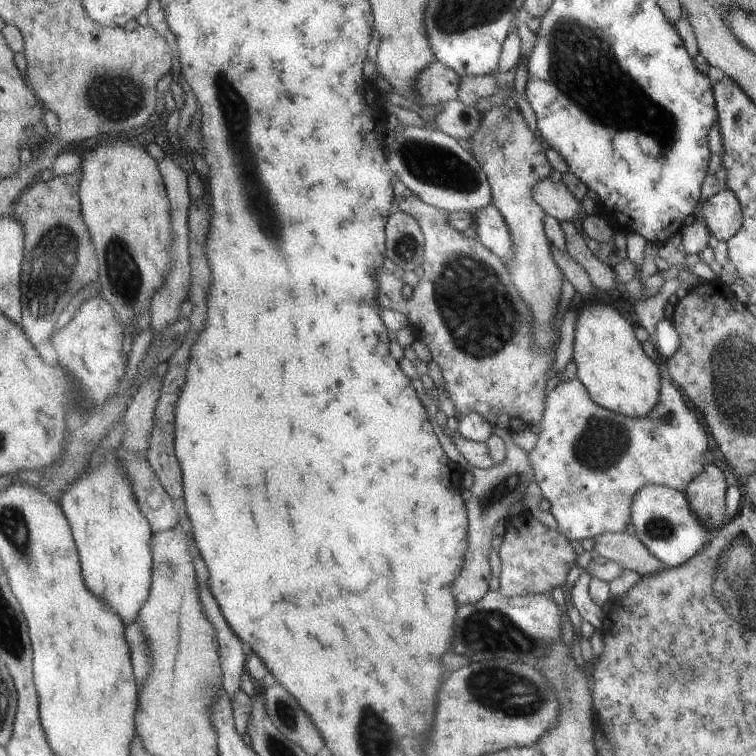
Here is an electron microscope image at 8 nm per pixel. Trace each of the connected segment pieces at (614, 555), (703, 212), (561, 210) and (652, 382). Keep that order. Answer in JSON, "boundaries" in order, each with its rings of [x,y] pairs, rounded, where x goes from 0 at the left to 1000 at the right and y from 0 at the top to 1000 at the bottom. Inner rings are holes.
{"boundaries":[[[[813,704],[787,709],[786,729],[803,742],[812,742],[824,753],[840,757],[851,763],[881,753],[839,712],[827,704]]],[[[954,250],[935,266],[925,265],[914,291],[930,295],[937,310],[948,319],[960,320],[980,300],[980,275],[963,250]]],[[[718,238],[705,251],[708,266],[721,278],[722,284],[735,287],[742,295],[761,291],[769,283],[769,267],[741,241]]],[[[782,399],[763,414],[758,471],[765,500],[780,520],[782,529],[821,552],[848,554],[860,550],[864,537],[870,534],[872,492],[848,466],[835,431],[796,399]]]]}

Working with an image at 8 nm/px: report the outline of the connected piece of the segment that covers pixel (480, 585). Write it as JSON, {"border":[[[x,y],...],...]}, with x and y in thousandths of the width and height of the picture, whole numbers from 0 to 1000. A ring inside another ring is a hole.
{"border":[[[668,574],[665,582],[669,586],[669,606],[664,614],[655,615],[647,622],[626,619],[628,643],[623,646],[623,657],[616,664],[619,688],[623,690],[620,704],[620,728],[616,730],[615,745],[607,767],[599,772],[599,788],[607,794],[607,799],[632,799],[648,782],[649,751],[647,751],[647,730],[655,712],[655,696],[660,688],[669,688],[673,672],[687,664],[702,638],[709,636],[706,615],[701,606],[701,598],[692,595],[675,574]]]}

